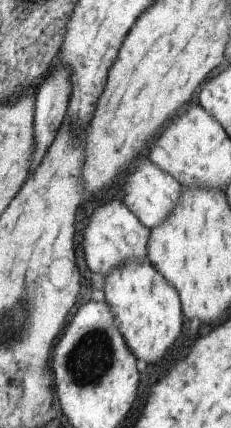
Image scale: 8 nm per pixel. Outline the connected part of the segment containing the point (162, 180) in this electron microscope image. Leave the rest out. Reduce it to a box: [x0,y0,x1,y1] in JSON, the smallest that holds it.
[123,154,182,230]

